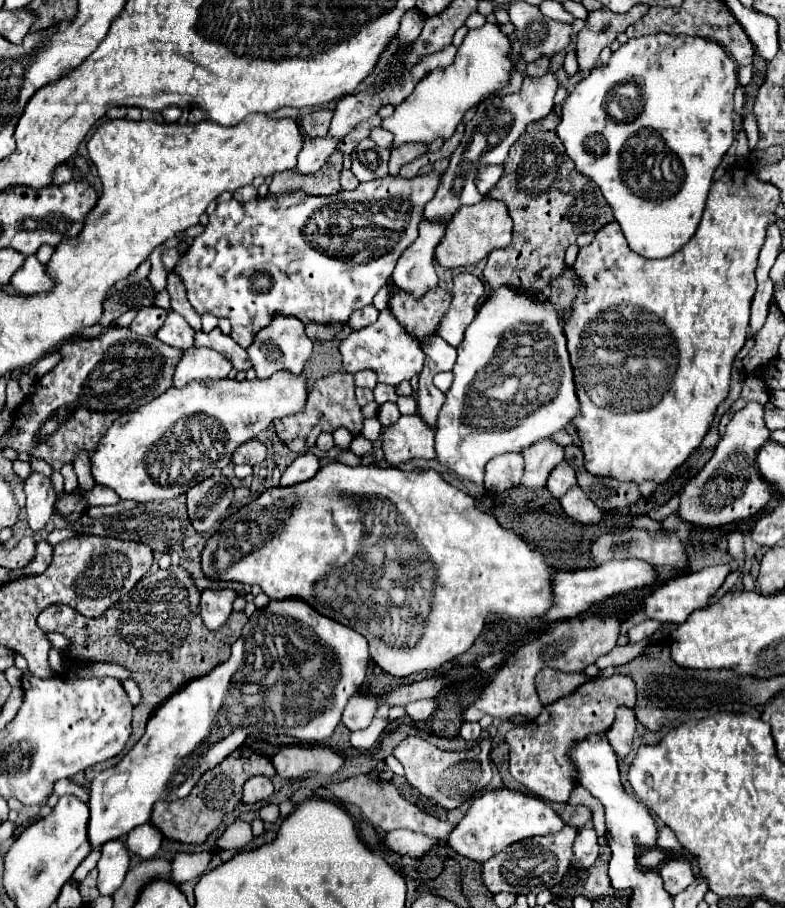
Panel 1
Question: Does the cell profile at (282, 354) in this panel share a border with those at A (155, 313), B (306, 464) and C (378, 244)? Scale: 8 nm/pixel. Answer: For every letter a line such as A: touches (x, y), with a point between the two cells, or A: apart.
A: apart
B: apart
C: touches (271, 321)

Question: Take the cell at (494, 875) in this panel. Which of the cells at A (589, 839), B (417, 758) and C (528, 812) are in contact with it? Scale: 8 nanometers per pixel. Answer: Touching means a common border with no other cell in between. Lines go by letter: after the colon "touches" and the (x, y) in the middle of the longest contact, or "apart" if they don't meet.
A: touches (572, 848)
B: apart
C: touches (519, 841)

